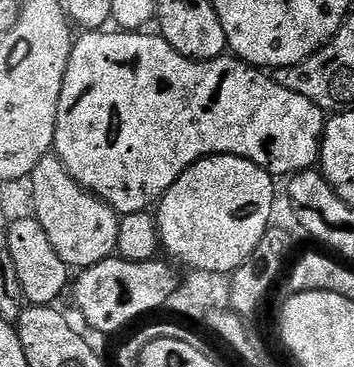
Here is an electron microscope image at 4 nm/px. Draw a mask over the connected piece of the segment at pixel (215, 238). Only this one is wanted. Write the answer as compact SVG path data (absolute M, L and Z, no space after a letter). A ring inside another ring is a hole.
M211 155L208 159L202 159L198 163L190 166L185 173L172 185L172 189L168 189L166 196L162 198L162 202L157 204L156 218L158 221L158 234L160 236L161 246L164 251L171 255L171 260L179 259L186 266L186 269L195 271L225 271L233 273L242 263L248 261L253 255L265 233L272 226L270 218L274 215L274 183L275 176L269 175L264 169L260 169L252 161L241 159L235 155Z

